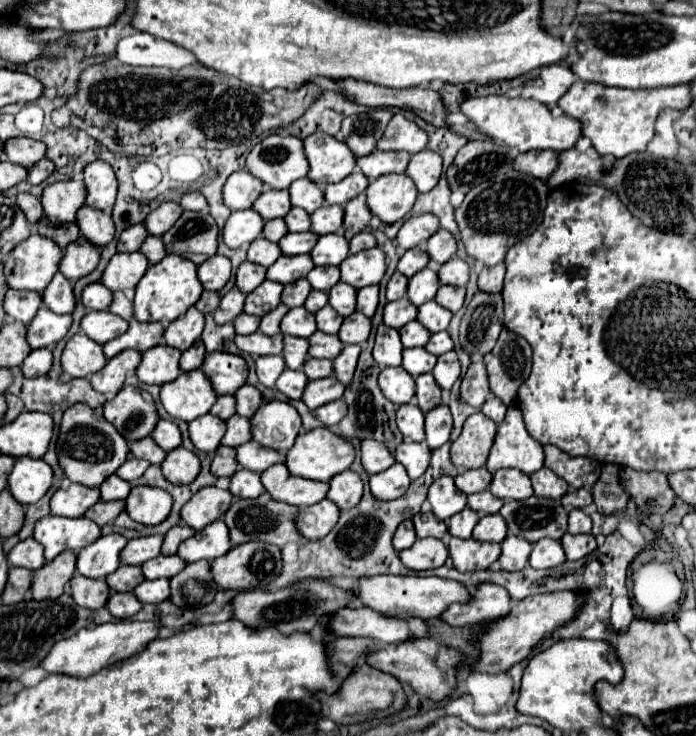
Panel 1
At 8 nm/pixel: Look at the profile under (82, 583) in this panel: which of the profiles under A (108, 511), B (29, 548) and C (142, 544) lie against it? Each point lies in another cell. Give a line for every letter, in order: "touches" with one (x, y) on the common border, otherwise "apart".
A: apart
B: apart
C: apart

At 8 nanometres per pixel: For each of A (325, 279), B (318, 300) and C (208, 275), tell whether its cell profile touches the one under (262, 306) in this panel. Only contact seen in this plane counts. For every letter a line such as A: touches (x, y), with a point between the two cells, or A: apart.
A: apart
B: apart
C: apart

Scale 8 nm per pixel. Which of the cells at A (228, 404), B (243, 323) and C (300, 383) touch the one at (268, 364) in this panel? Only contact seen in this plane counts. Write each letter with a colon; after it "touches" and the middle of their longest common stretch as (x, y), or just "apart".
A: apart
B: apart
C: touches (279, 376)

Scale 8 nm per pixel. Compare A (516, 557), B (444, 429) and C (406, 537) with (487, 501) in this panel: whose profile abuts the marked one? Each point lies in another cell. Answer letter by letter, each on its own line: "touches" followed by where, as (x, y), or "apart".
A: apart
B: apart
C: apart

